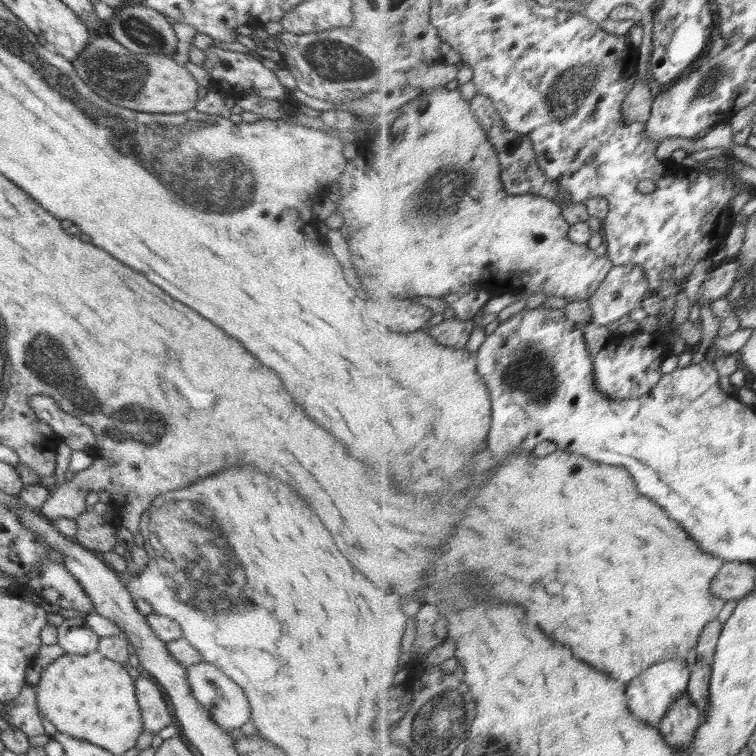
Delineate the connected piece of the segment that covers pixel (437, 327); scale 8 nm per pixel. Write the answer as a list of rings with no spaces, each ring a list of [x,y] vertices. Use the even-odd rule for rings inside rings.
[[[451,318],[448,320],[437,320],[432,323],[430,334],[438,340],[439,344],[443,344],[456,349],[466,349],[468,340],[474,332],[474,319],[472,320],[456,320]]]

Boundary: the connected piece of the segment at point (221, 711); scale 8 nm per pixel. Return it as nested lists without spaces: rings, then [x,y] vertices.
[[[204,660],[186,667],[186,680],[190,686],[193,697],[200,703],[204,709],[208,710],[210,716],[220,725],[225,732],[232,732],[235,728],[244,726],[247,720],[251,720],[251,706],[247,701],[244,691],[238,686],[224,671],[221,671],[217,666],[210,664]]]

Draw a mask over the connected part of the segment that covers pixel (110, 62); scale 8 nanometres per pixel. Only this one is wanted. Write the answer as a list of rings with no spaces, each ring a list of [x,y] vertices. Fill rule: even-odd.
[[[93,36],[72,64],[77,75],[98,96],[120,108],[151,114],[181,114],[194,109],[199,99],[199,84],[183,64],[164,54],[136,54],[110,37]]]

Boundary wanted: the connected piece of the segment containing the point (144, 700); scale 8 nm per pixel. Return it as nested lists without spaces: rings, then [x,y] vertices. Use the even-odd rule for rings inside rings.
[[[142,673],[135,680],[135,691],[144,731],[158,735],[162,728],[175,722],[158,684],[150,676]]]

